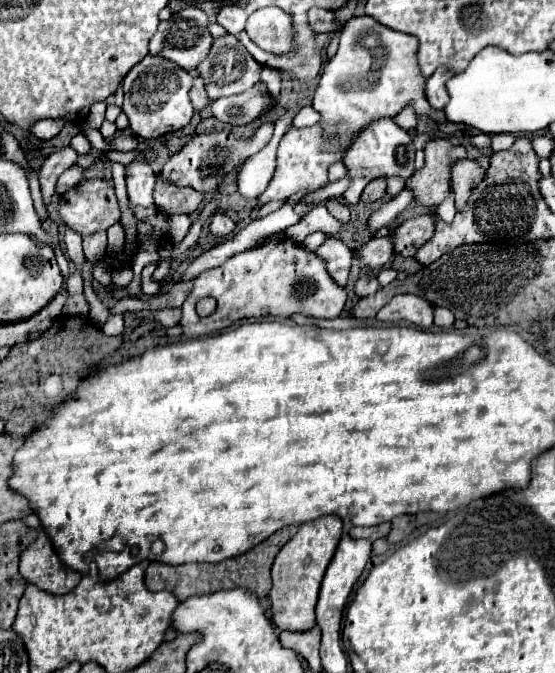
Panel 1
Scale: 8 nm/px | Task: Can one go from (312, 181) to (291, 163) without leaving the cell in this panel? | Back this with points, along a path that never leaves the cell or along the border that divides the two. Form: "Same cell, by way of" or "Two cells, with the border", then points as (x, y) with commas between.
Same cell, by way of (296, 173)

